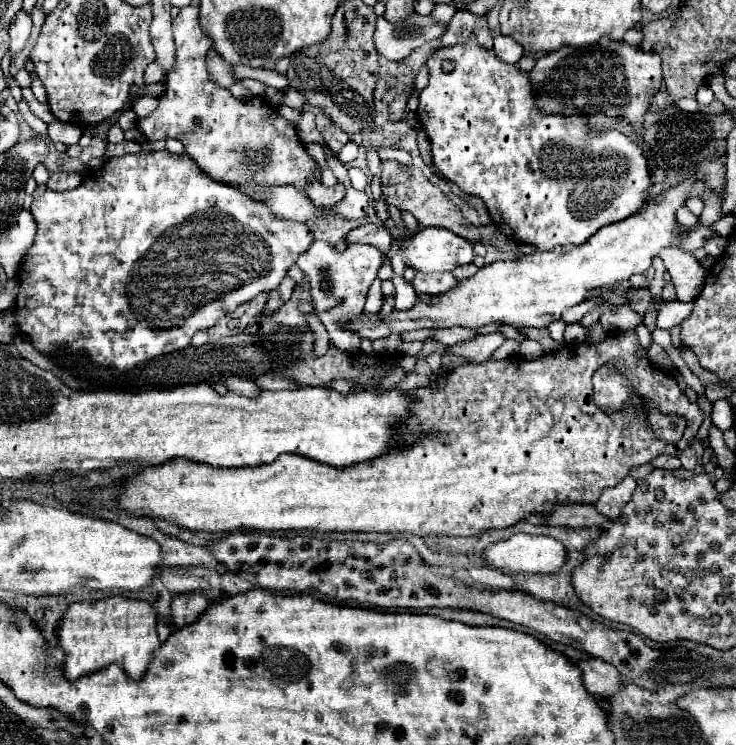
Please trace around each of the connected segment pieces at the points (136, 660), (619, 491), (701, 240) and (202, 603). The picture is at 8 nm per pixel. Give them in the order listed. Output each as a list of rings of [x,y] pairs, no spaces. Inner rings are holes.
[[[124,596],[102,598],[96,604],[70,604],[58,628],[58,642],[66,652],[66,676],[80,678],[88,672],[96,672],[112,662],[118,662],[128,676],[140,678],[152,662],[152,652],[156,646],[160,646],[156,634],[156,610],[146,604],[148,602],[144,600],[132,600]]]
[[[628,476],[628,478],[624,478],[618,486],[606,488],[606,490],[602,492],[602,496],[594,502],[594,508],[596,508],[602,516],[614,520],[614,518],[620,514],[620,508],[630,500],[634,488],[636,488],[636,480],[634,480],[632,476]]]
[[[690,226],[688,236],[684,236],[684,242],[680,242],[680,250],[694,252],[706,244],[710,236],[716,236],[708,226]]]
[[[200,592],[176,594],[172,596],[172,622],[176,628],[192,624],[206,608],[208,608],[208,600]]]

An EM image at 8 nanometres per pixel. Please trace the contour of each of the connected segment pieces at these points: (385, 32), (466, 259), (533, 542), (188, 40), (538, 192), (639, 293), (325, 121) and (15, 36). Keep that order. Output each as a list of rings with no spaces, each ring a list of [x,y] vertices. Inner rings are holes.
[[[418,12],[400,24],[390,24],[380,16],[374,32],[374,46],[384,58],[400,62],[424,42],[440,38],[444,30],[446,24],[440,24],[432,16],[422,16]]]
[[[420,228],[420,232],[404,238],[400,244],[392,244],[390,250],[384,254],[384,260],[390,262],[396,276],[402,276],[406,268],[414,268],[420,272],[446,272],[458,266],[470,264],[474,260],[472,242],[456,236],[444,228]]]
[[[514,534],[510,540],[486,548],[484,560],[492,568],[510,572],[554,572],[566,562],[566,550],[548,536]]]
[[[186,6],[174,18],[176,62],[166,76],[166,90],[160,96],[158,108],[144,120],[138,120],[138,130],[150,140],[176,138],[184,142],[186,154],[214,180],[238,188],[270,188],[296,184],[306,192],[306,184],[316,180],[318,164],[300,142],[294,124],[282,118],[262,98],[236,100],[228,88],[220,88],[206,70],[206,52],[212,40],[200,30],[198,8]]]
[[[466,42],[466,44],[456,44],[456,46],[446,46],[446,48],[436,50],[428,58],[426,66],[430,68],[430,84],[420,92],[420,106],[418,106],[416,116],[418,116],[422,130],[428,134],[430,148],[432,148],[432,152],[430,152],[432,162],[464,194],[476,194],[478,198],[482,198],[488,212],[490,212],[490,218],[494,220],[494,224],[514,242],[532,244],[538,250],[552,250],[556,246],[566,246],[566,244],[580,246],[592,234],[596,234],[602,226],[630,218],[632,214],[640,212],[648,204],[648,190],[650,190],[652,182],[650,182],[650,170],[648,170],[648,160],[646,160],[644,152],[628,136],[624,136],[618,130],[598,130],[598,132],[588,130],[588,116],[582,116],[582,114],[572,114],[572,116],[544,114],[536,104],[536,96],[532,94],[532,84],[528,82],[528,72],[522,72],[518,68],[518,64],[506,64],[506,62],[496,58],[494,50],[484,50],[482,46],[476,46],[476,42]],[[444,60],[452,60],[456,64],[456,70],[450,74],[442,72]]]
[[[642,288],[642,290],[628,290],[628,298],[630,298],[630,308],[636,310],[638,314],[642,314],[642,316],[646,314],[648,306],[660,308],[664,304],[662,300],[652,300],[652,296],[650,296],[650,292],[646,288]]]
[[[316,116],[316,124],[318,124],[318,128],[322,130],[322,136],[326,138],[326,142],[328,142],[328,146],[334,150],[334,152],[338,152],[346,142],[350,142],[350,136],[348,134],[344,134],[328,116]]]
[[[18,10],[12,20],[12,26],[10,26],[10,52],[12,54],[16,54],[24,48],[28,36],[30,36],[30,28],[32,28],[30,14],[24,10]]]

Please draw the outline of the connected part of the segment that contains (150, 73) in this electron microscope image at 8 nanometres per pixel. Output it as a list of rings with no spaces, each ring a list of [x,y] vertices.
[[[152,62],[152,64],[146,68],[144,80],[146,80],[146,84],[156,84],[156,82],[164,80],[164,76],[166,76],[166,70],[160,68],[156,62]]]

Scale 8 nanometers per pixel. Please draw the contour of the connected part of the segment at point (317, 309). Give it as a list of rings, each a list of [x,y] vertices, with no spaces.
[[[316,240],[310,246],[310,250],[298,258],[298,268],[306,274],[310,282],[310,298],[312,298],[314,314],[326,326],[332,346],[344,352],[360,350],[360,338],[354,332],[342,330],[340,320],[362,314],[368,288],[374,282],[380,266],[382,266],[382,252],[368,244],[348,244],[344,252],[336,252],[336,248],[330,246],[328,242]]]

